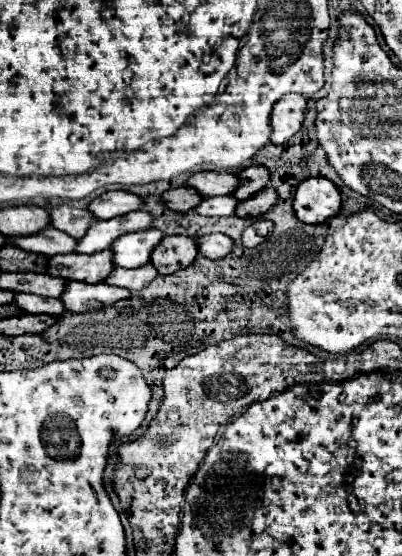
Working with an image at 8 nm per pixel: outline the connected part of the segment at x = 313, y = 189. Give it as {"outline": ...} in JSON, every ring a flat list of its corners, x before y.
{"outline":[[306,178,298,184,292,206,300,222,320,224,338,214,340,192,326,178]]}

